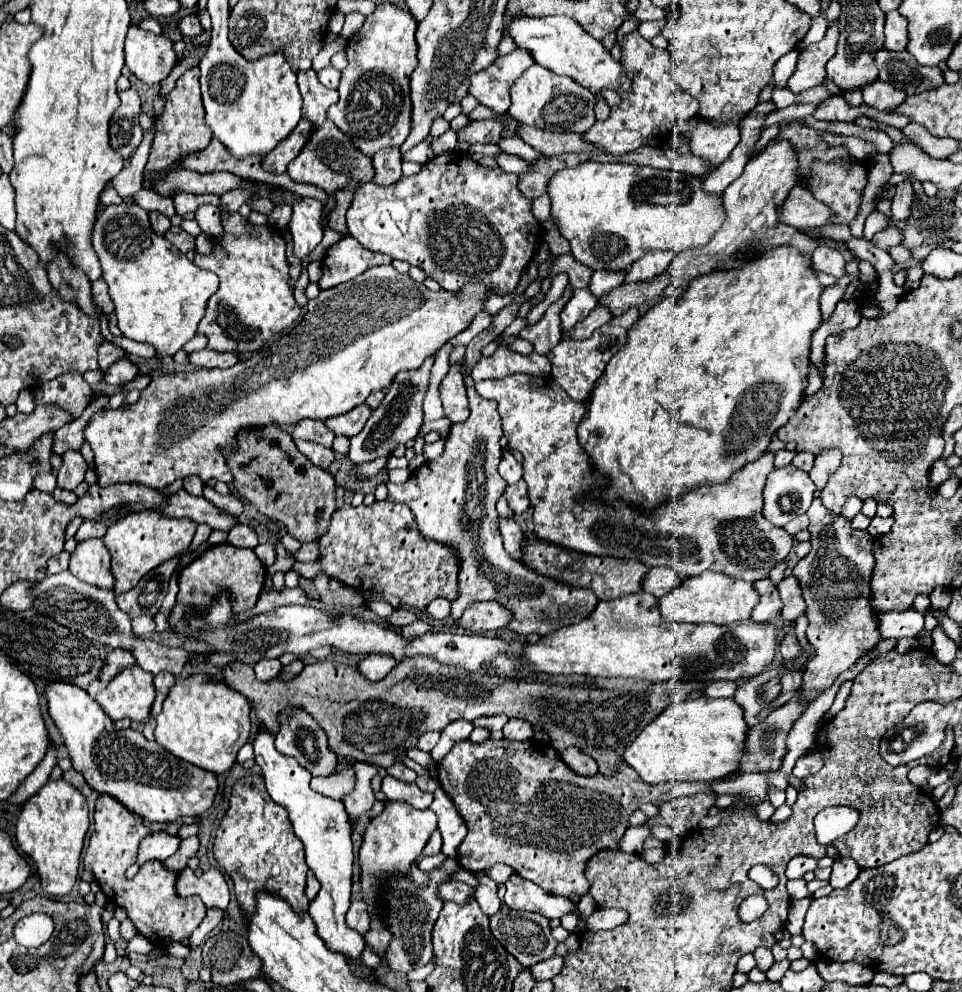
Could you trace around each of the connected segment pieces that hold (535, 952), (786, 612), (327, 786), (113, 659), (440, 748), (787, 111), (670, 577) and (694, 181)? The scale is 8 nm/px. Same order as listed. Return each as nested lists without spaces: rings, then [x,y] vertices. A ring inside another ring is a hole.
[[[500,907],[498,913],[490,915],[490,931],[524,967],[532,967],[544,959],[550,959],[558,945],[558,941],[552,937],[550,921],[544,915],[532,911],[514,911],[508,907]]]
[[[786,577],[776,587],[778,587],[778,593],[780,593],[782,601],[784,601],[782,619],[786,623],[794,623],[806,611],[806,605],[804,605],[804,599],[802,599],[802,591],[800,591],[798,579],[796,577]]]
[[[260,727],[252,745],[254,745],[254,761],[262,767],[262,775],[266,779],[266,789],[276,803],[288,809],[290,821],[294,825],[294,833],[306,847],[306,863],[322,885],[316,899],[310,903],[310,909],[308,909],[308,913],[316,921],[318,935],[328,943],[330,949],[338,953],[348,953],[348,957],[354,963],[362,963],[360,953],[364,951],[364,937],[358,931],[352,931],[344,921],[346,911],[350,909],[352,841],[350,841],[348,813],[344,811],[342,799],[356,785],[354,765],[346,759],[338,759],[336,773],[326,775],[326,777],[312,777],[310,781],[310,771],[306,771],[300,763],[296,763],[296,759],[290,759],[288,755],[282,755],[280,751],[276,751],[274,735],[270,731]]]
[[[114,649],[108,657],[106,657],[106,663],[104,663],[104,675],[100,675],[100,681],[110,681],[118,671],[126,669],[126,667],[132,667],[136,665],[136,659],[130,651],[126,649]]]
[[[452,721],[452,725],[448,725],[444,731],[442,731],[442,737],[440,737],[440,743],[430,751],[434,761],[440,763],[440,759],[454,747],[454,743],[458,741],[464,741],[470,737],[474,725],[470,721]]]
[[[792,104],[784,109],[778,109],[771,114],[769,114],[766,118],[766,126],[767,128],[775,123],[787,121],[790,122],[792,119],[801,119],[806,116],[812,115],[815,110],[814,104]]]
[[[654,567],[644,577],[644,591],[652,593],[656,597],[664,597],[682,581],[684,581],[684,577],[674,573],[670,567]]]
[[[586,161],[576,167],[562,169],[548,181],[548,195],[552,199],[552,217],[556,219],[560,233],[570,241],[570,253],[576,261],[590,269],[626,271],[648,251],[672,251],[678,255],[688,249],[704,247],[726,219],[720,197],[704,191],[702,177],[630,163]]]

